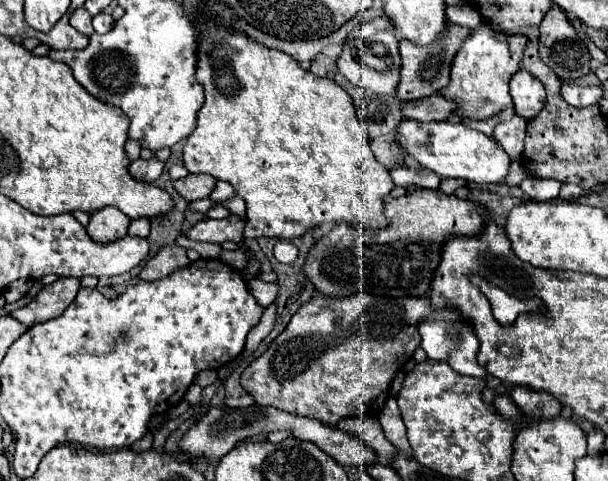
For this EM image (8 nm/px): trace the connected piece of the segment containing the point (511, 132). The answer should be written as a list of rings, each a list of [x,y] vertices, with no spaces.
[[[514,115],[510,121],[500,123],[494,129],[494,139],[498,145],[502,145],[506,149],[506,153],[512,159],[518,159],[522,155],[524,149],[524,133],[526,133],[526,121],[518,115]]]

